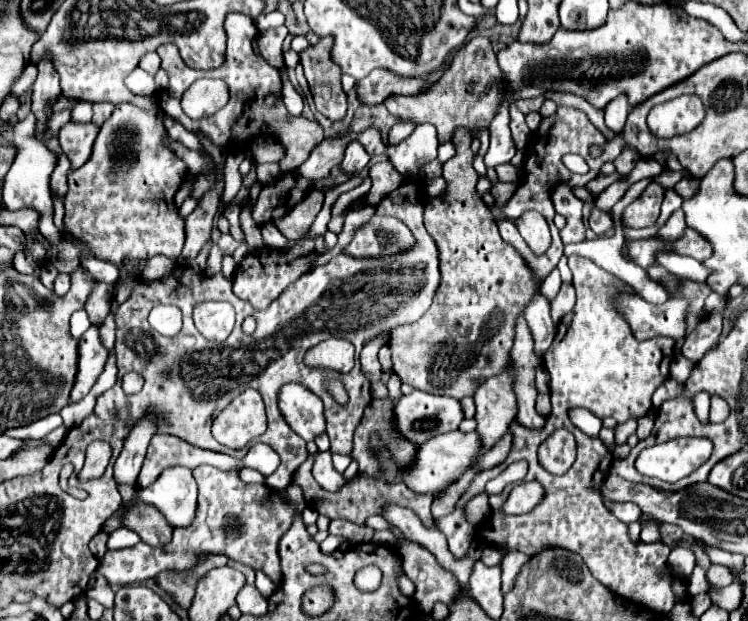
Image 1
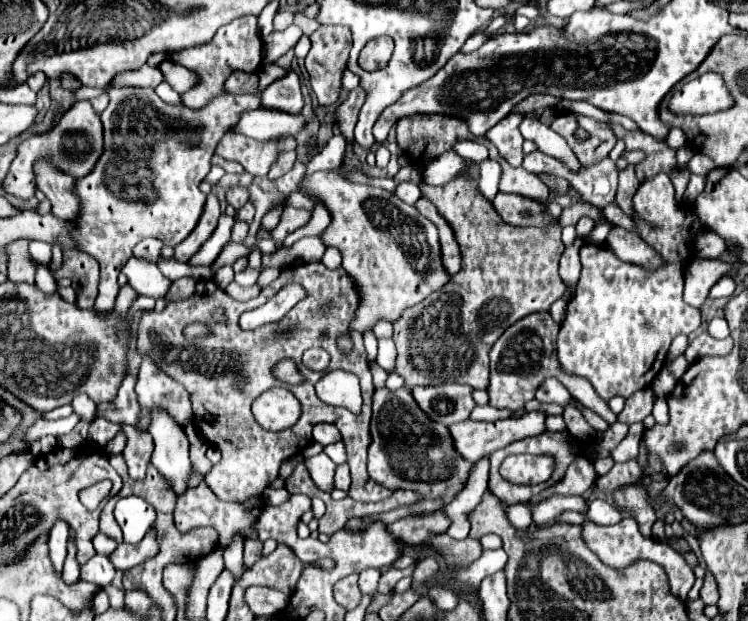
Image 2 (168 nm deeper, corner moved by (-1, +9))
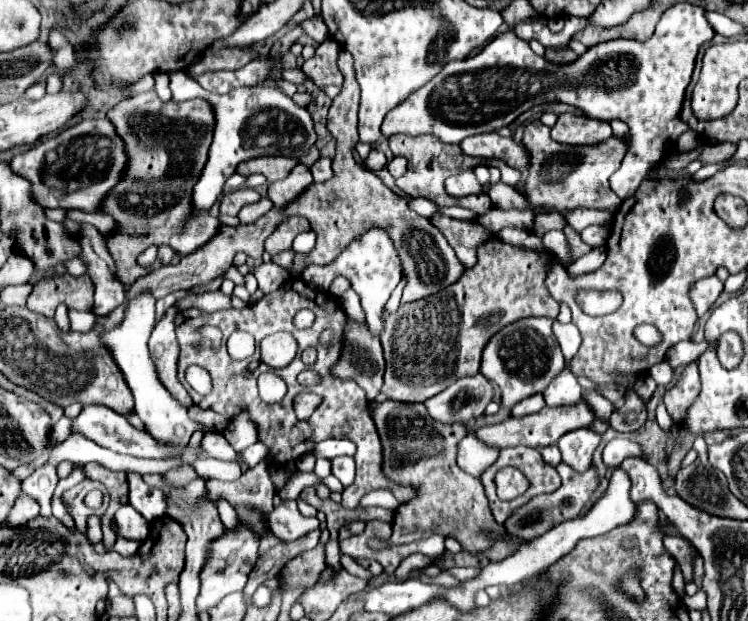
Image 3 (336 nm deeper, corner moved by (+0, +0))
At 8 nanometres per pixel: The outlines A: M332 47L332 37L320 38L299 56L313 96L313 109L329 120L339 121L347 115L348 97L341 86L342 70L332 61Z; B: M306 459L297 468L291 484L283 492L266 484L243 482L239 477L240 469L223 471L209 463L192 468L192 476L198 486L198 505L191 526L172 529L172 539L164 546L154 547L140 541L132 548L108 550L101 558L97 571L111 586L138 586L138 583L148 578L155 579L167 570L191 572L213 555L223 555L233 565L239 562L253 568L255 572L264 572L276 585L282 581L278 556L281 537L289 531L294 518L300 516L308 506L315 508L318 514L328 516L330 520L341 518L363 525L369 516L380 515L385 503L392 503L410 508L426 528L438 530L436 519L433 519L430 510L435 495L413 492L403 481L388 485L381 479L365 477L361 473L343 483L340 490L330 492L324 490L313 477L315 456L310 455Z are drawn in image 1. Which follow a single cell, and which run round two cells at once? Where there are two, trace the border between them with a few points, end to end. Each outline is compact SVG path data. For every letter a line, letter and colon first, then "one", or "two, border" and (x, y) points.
A: one
B: two, border (292, 482), (294, 481), (302, 489), (304, 500), (309, 505)

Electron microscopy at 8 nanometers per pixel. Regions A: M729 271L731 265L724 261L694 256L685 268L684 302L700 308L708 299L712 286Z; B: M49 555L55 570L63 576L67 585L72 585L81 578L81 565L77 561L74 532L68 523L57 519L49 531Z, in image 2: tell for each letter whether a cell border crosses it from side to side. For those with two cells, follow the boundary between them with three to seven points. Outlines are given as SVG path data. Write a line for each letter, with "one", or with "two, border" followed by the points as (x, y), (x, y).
A: one
B: two, border (70, 531), (67, 535), (66, 554), (61, 572)

